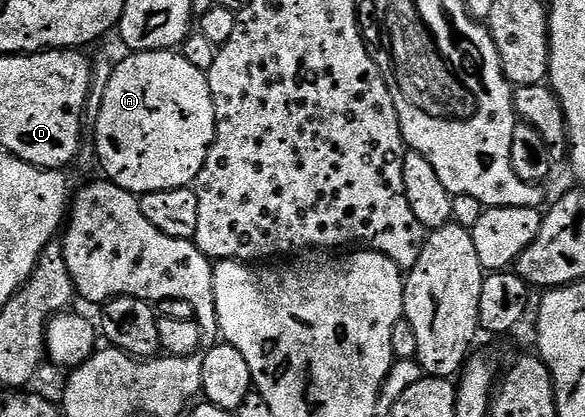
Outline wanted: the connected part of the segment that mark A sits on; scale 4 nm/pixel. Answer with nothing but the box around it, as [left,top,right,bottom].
[94,49,216,197]

